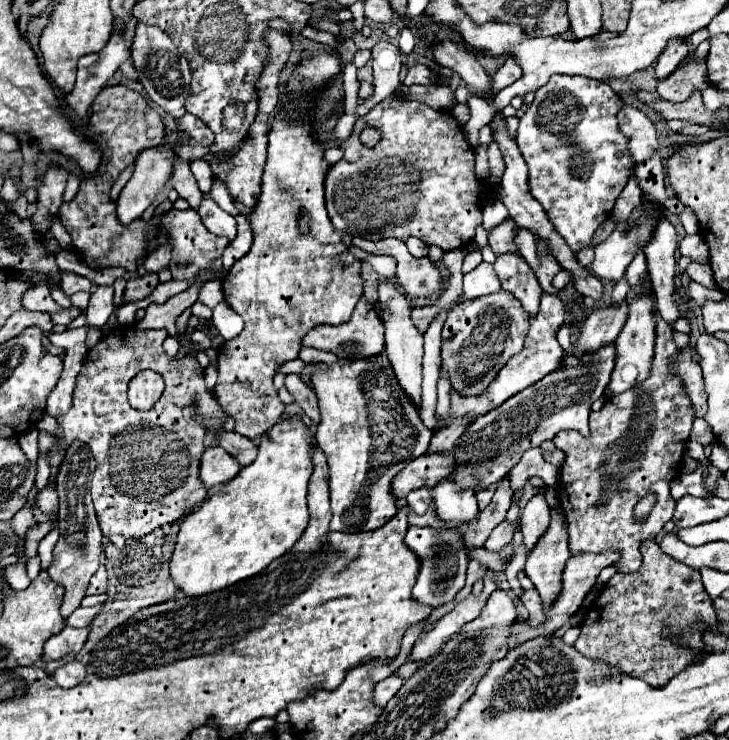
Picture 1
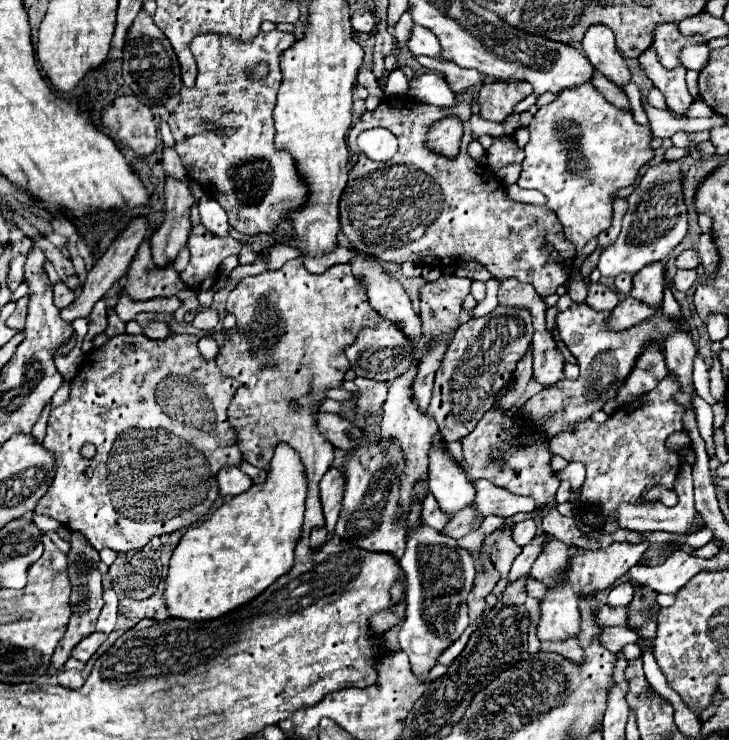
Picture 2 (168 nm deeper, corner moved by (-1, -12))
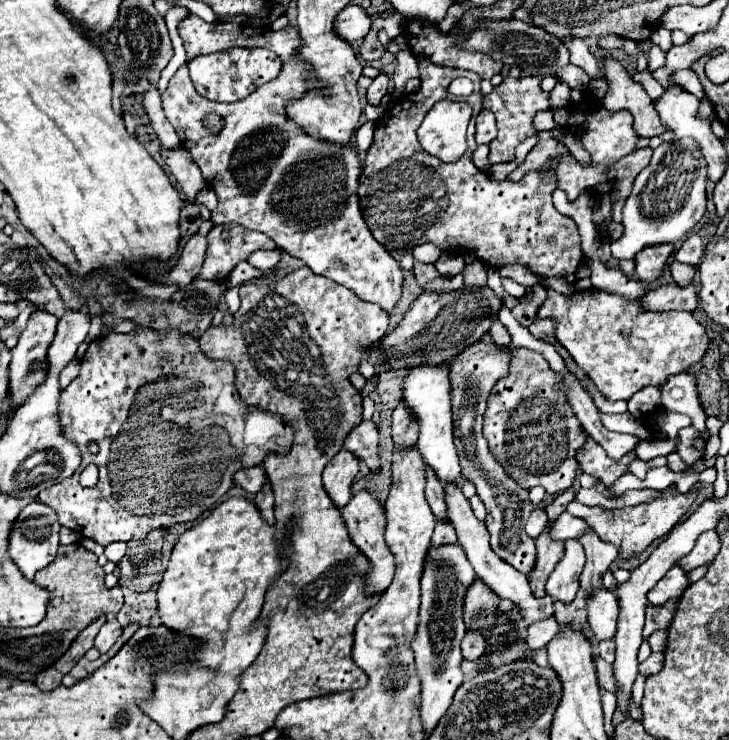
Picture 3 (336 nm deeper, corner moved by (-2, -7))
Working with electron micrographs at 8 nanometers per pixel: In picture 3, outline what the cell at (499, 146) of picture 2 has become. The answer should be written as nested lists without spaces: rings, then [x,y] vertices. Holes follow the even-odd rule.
[[[507,77],[501,85],[497,85],[489,95],[483,99],[483,107],[495,113],[497,119],[497,137],[489,143],[489,161],[491,163],[503,163],[503,161],[515,161],[515,147],[523,143],[527,137],[533,137],[537,131],[533,129],[533,115],[535,111],[549,109],[549,95],[541,91],[539,77]]]

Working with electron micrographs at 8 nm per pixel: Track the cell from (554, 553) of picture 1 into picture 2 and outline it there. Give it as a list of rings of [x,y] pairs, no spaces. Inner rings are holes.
[[[564,580],[556,588],[548,588],[546,598],[540,602],[542,618],[538,624],[540,642],[558,642],[576,638],[580,634],[580,610],[578,594],[570,580]]]

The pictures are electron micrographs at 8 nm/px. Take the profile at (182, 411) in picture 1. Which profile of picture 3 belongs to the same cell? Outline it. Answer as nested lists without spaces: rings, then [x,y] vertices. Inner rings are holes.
[[[137,327],[133,329],[131,333],[123,335],[123,333],[109,333],[107,337],[125,337],[127,339],[127,347],[125,347],[125,353],[127,353],[127,361],[113,361],[113,357],[105,355],[101,357],[101,337],[95,339],[89,349],[85,351],[83,359],[81,359],[81,371],[79,375],[69,383],[69,387],[65,387],[61,391],[61,397],[59,397],[59,425],[61,425],[61,431],[63,431],[63,437],[69,439],[69,441],[75,441],[79,451],[81,451],[81,467],[87,467],[89,463],[95,463],[99,467],[99,483],[91,489],[87,487],[81,487],[79,485],[79,469],[75,471],[75,475],[71,475],[69,479],[61,481],[59,485],[53,485],[49,489],[45,489],[43,493],[37,495],[37,499],[45,505],[49,505],[57,515],[59,515],[59,523],[83,537],[89,537],[93,541],[97,541],[99,545],[109,545],[113,541],[141,541],[147,537],[149,531],[153,529],[163,529],[163,527],[173,527],[175,523],[185,523],[185,521],[197,521],[205,511],[209,511],[213,505],[217,505],[223,495],[229,491],[229,487],[233,487],[233,473],[237,469],[243,469],[243,467],[253,467],[253,465],[261,465],[263,463],[263,457],[269,453],[269,451],[275,451],[275,453],[285,453],[289,451],[291,447],[291,437],[293,437],[293,431],[289,429],[287,435],[283,435],[283,441],[269,441],[267,445],[259,447],[259,445],[245,445],[243,441],[243,427],[245,427],[245,421],[247,421],[247,413],[249,413],[249,407],[241,401],[239,393],[235,391],[235,367],[229,363],[229,361],[219,361],[219,359],[209,359],[201,347],[199,347],[199,339],[185,333],[181,335],[177,329],[171,329],[167,331],[165,335],[161,331],[155,331],[155,329],[147,329],[147,327]],[[175,355],[181,355],[181,365],[173,365],[169,363],[171,359],[167,357],[175,357]],[[89,441],[97,441],[99,445],[99,453],[89,453],[87,451],[87,443]]]

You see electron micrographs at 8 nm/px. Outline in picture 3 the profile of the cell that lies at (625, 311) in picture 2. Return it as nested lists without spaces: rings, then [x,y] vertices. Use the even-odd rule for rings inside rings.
[[[661,285],[657,289],[647,291],[641,297],[641,305],[645,311],[693,311],[697,307],[697,293],[693,285]]]

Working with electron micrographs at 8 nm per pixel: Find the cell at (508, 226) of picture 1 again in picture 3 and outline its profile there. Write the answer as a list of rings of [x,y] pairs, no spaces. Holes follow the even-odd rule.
[[[425,57],[417,61],[421,87],[397,99],[375,123],[373,143],[363,161],[357,193],[363,219],[373,237],[389,251],[411,251],[423,243],[433,243],[445,253],[461,251],[465,255],[465,251],[471,249],[475,257],[487,261],[491,267],[499,269],[519,263],[543,279],[575,273],[577,265],[583,261],[581,239],[575,221],[571,217],[561,217],[553,207],[551,193],[555,189],[555,179],[551,179],[551,175],[531,171],[531,175],[525,175],[521,181],[493,181],[471,161],[471,153],[477,145],[473,139],[475,119],[469,123],[469,147],[455,163],[435,159],[417,143],[415,131],[419,127],[419,115],[427,115],[437,99],[459,99],[467,101],[473,109],[483,107],[483,97],[479,93],[481,77],[477,73],[441,67]],[[455,77],[473,79],[477,89],[469,97],[449,95],[447,85]]]

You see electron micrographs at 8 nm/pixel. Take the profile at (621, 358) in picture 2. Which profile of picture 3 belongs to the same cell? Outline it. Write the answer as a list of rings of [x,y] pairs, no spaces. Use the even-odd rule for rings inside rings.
[[[597,289],[575,291],[575,293],[569,295],[569,297],[565,297],[565,295],[561,295],[561,293],[555,293],[555,291],[549,291],[549,293],[547,293],[547,299],[545,299],[543,307],[541,307],[541,315],[545,315],[545,317],[555,317],[555,319],[559,321],[559,325],[557,325],[557,341],[569,352],[576,364],[586,373],[586,376],[595,383],[599,391],[609,397],[610,401],[617,401],[617,399],[625,399],[625,401],[627,401],[633,393],[637,393],[639,389],[643,389],[643,387],[647,387],[647,385],[659,387],[659,383],[663,383],[663,379],[667,379],[667,375],[675,375],[675,373],[679,373],[679,371],[687,371],[693,363],[697,363],[697,361],[705,355],[705,351],[707,351],[707,347],[709,347],[709,337],[707,337],[707,333],[705,333],[705,327],[703,327],[689,311],[647,313],[647,311],[643,311],[643,307],[639,305],[639,299],[629,301],[629,299],[623,299],[623,297],[619,297],[619,295],[609,295],[609,293],[597,291]]]

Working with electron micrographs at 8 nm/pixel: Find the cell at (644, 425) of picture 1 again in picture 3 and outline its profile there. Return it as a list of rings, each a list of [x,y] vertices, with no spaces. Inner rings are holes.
[[[585,433],[585,443],[581,449],[577,449],[575,459],[581,465],[583,473],[601,479],[605,485],[613,485],[621,475],[629,471],[629,463],[637,459],[637,453],[629,451],[619,461],[615,461],[603,451],[603,447],[599,447],[599,443],[591,435]]]

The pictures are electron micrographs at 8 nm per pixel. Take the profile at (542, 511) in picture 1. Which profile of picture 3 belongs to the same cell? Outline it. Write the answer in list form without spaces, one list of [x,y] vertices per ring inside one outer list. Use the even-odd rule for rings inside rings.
[[[577,539],[565,541],[565,553],[547,579],[547,595],[559,601],[573,601],[579,591],[579,575],[583,571],[583,545]]]

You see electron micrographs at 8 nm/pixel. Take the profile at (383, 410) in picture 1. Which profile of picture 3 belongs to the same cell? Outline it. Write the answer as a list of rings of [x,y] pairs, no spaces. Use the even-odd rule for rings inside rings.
[[[361,489],[357,495],[353,495],[353,499],[343,507],[341,511],[345,527],[349,531],[351,541],[359,547],[359,551],[363,551],[363,555],[367,555],[367,559],[371,561],[371,573],[367,575],[367,591],[371,593],[379,593],[385,591],[393,579],[395,573],[395,555],[389,551],[383,535],[385,535],[385,527],[387,527],[387,519],[385,519],[385,509],[381,505],[381,501],[377,497],[373,497],[367,489]]]

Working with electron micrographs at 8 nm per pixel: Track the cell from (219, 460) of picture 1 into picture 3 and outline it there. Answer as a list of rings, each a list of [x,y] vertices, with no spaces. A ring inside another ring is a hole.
[[[257,465],[255,467],[249,467],[249,469],[237,471],[235,473],[235,479],[233,479],[235,485],[243,487],[251,495],[255,495],[261,489],[263,481],[265,481],[265,469],[263,467],[257,467]]]

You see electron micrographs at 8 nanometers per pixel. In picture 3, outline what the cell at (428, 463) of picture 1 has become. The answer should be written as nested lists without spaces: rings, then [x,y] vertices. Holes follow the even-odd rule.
[[[511,349],[511,371],[505,379],[495,383],[489,399],[487,411],[483,419],[483,437],[489,443],[489,451],[495,455],[499,465],[505,473],[523,489],[531,489],[541,485],[549,495],[557,495],[569,489],[577,475],[577,461],[575,461],[575,447],[583,445],[583,429],[581,423],[571,415],[567,403],[563,403],[563,395],[555,393],[555,373],[547,365],[547,361],[529,349]]]

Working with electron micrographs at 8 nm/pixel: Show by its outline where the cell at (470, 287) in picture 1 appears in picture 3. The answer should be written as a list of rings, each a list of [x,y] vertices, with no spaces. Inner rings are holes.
[[[473,261],[465,267],[465,285],[467,287],[485,287],[487,285],[487,265],[483,261]]]

